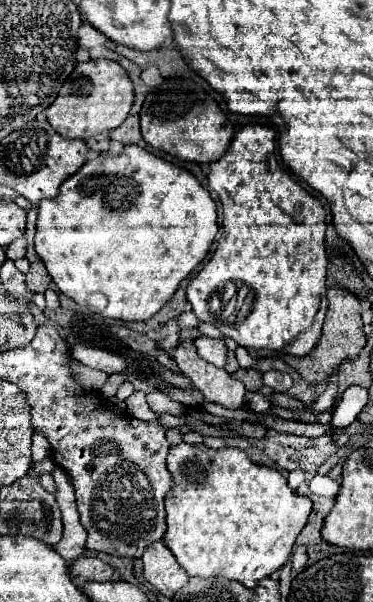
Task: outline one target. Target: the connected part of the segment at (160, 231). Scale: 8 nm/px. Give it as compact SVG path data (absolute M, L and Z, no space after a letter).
M124 146L120 154L100 154L96 160L86 162L76 174L72 174L58 190L58 196L52 200L40 200L38 204L38 222L36 222L36 254L44 262L48 274L56 282L58 290L72 298L76 304L88 308L94 313L98 313L104 318L116 318L116 320L150 320L178 290L178 284L206 258L214 238L218 232L218 222L216 222L216 204L210 198L208 190L200 186L200 182L184 168L174 166L152 152L140 148L140 146Z

